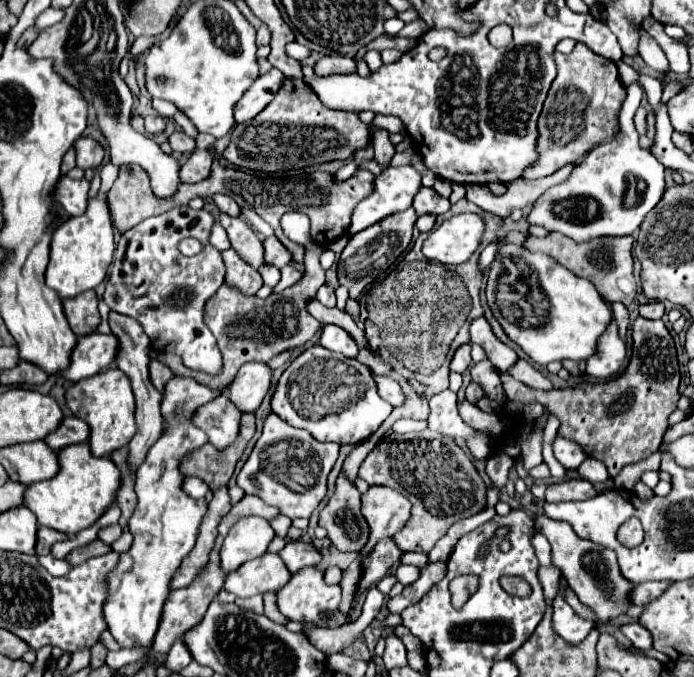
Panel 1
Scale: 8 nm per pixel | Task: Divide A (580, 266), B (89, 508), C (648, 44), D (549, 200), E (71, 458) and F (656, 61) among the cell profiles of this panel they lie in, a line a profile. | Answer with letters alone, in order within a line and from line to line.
A
B E
C F
D

